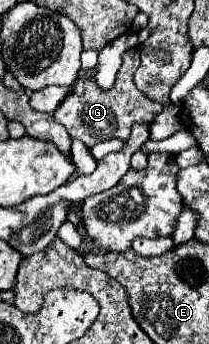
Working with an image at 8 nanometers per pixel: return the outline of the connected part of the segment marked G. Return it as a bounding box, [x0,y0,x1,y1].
[53,49,163,147]

